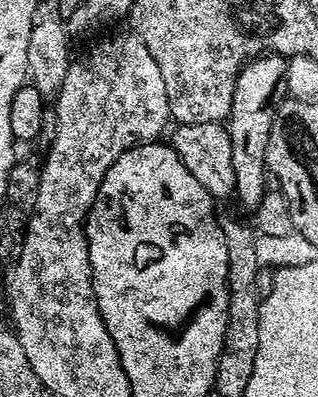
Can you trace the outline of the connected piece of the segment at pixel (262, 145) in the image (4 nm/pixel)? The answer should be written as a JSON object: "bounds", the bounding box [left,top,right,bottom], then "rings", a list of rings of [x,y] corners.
{"bounds":[225,54,286,210],"rings":[[[264,54],[244,65],[234,86],[233,106],[230,107],[225,127],[227,133],[231,135],[233,146],[235,192],[247,210],[254,210],[264,194],[269,191],[269,173],[266,169],[267,151],[275,109],[271,102],[278,86],[280,89],[282,83],[285,82],[286,72],[286,61],[282,57]]]}

